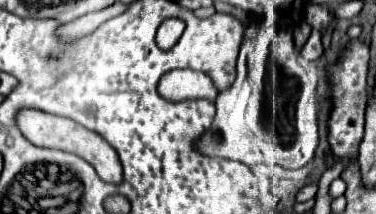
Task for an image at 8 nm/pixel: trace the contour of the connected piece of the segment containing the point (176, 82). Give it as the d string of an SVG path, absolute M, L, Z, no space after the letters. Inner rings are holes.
M175 69L165 73L165 77L159 79L159 93L167 101L187 101L187 99L207 99L215 101L217 91L211 85L209 77L205 73L193 71L193 69Z

